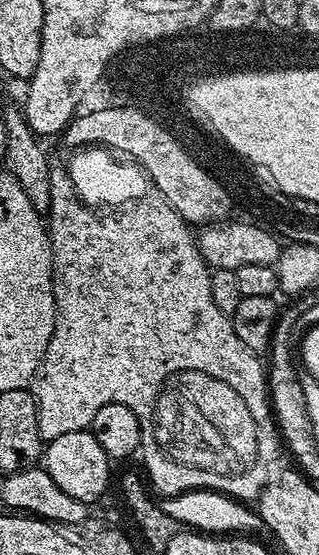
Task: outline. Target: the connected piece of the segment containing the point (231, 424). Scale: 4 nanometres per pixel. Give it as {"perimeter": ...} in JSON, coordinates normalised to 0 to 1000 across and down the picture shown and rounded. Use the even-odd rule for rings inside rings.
{"perimeter":[[[163,301],[160,324],[154,423],[160,429],[160,521],[172,532],[172,593],[154,623],[110,668],[110,683],[91,694],[94,706],[110,712],[116,768],[129,789],[144,796],[166,789],[191,789],[191,782],[282,773],[292,746],[304,746],[304,739],[317,739],[323,728],[404,732],[404,739],[429,746],[442,768],[436,805],[448,836],[461,841],[458,863],[502,895],[527,897],[608,881],[646,881],[702,888],[746,903],[796,903],[853,863],[850,841],[875,822],[875,807],[881,814],[881,787],[868,777],[843,719],[843,677],[831,668],[828,650],[790,645],[784,636],[771,634],[755,609],[743,609],[737,591],[724,586],[724,569],[693,560],[680,544],[668,544],[665,485],[630,458],[614,420],[602,416],[574,389],[555,386],[555,378],[542,378],[536,366],[495,350],[458,350],[420,362],[411,377],[423,377],[376,404],[332,404],[307,389],[310,382],[263,368],[245,353],[207,301]]]}

